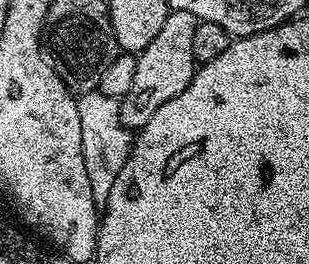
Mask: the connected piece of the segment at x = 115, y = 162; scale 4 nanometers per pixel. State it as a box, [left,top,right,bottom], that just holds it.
[77,91,132,205]

